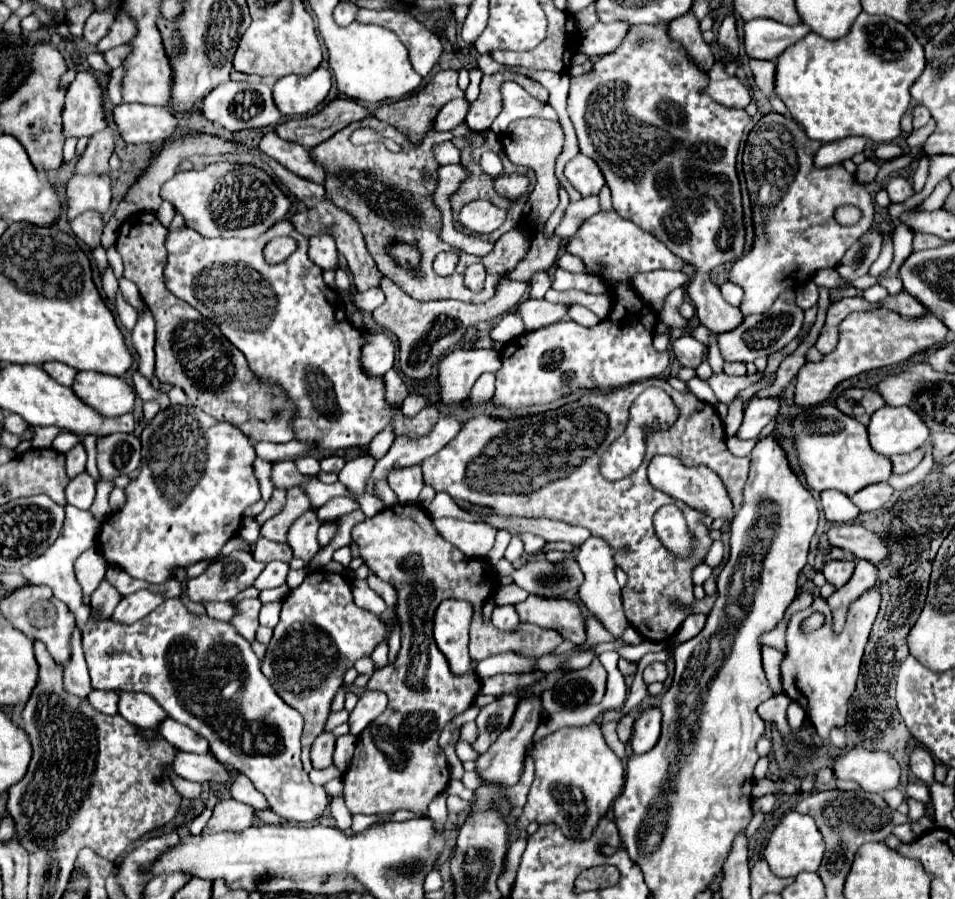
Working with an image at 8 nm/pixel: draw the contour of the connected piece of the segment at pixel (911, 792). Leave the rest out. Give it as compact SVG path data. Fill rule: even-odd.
M914 782L914 784L908 784L906 786L906 794L918 802L922 802L926 806L926 814L930 818L934 818L934 806L932 806L932 798L930 798L930 792L928 788L922 784L922 782Z

